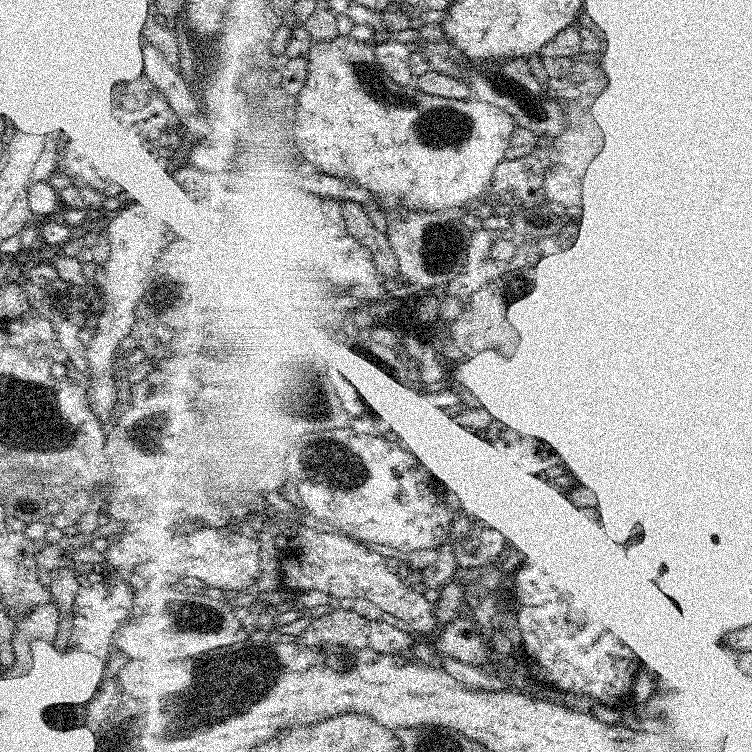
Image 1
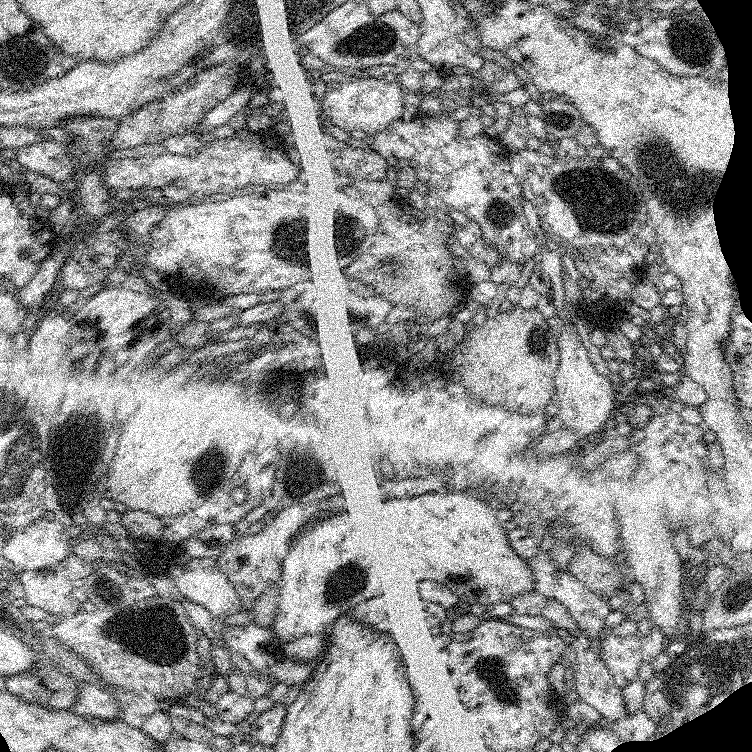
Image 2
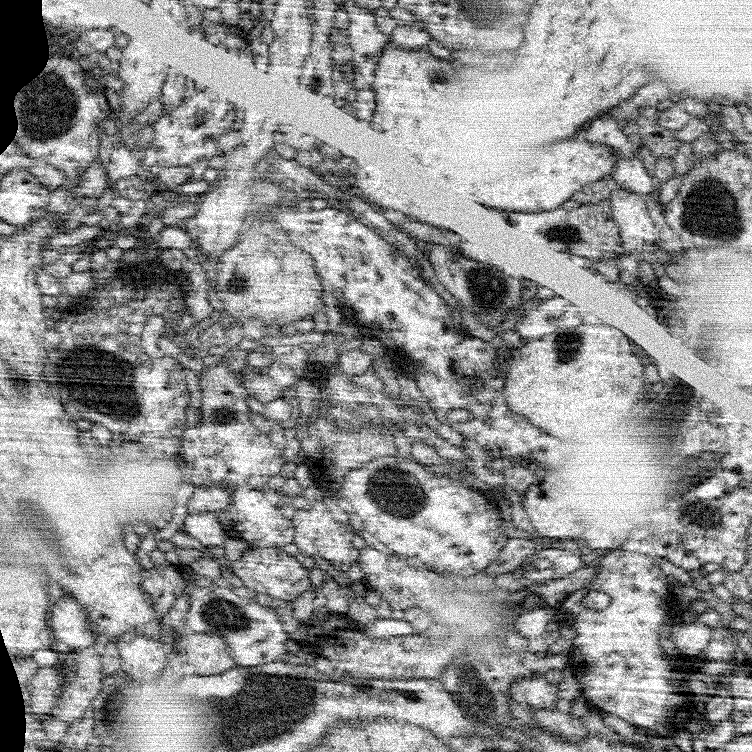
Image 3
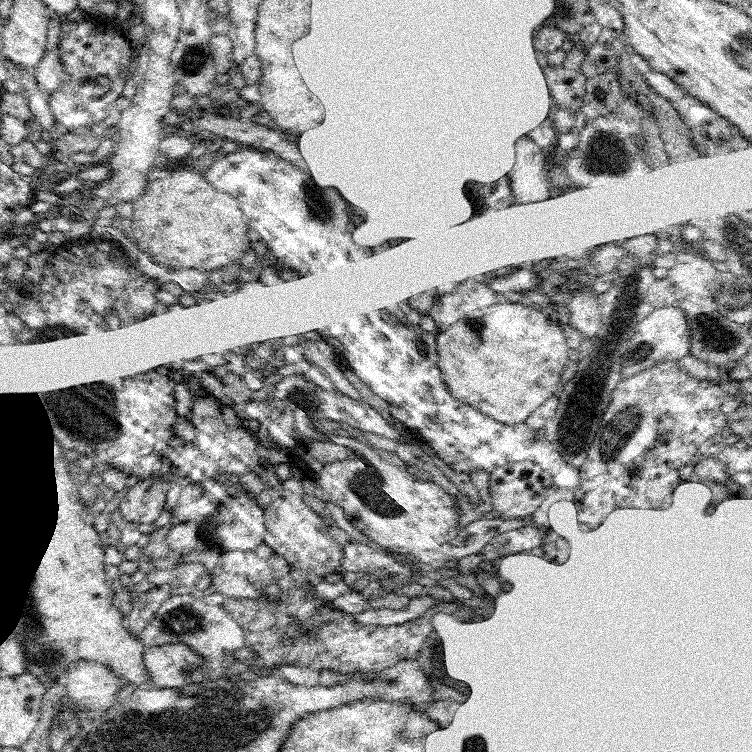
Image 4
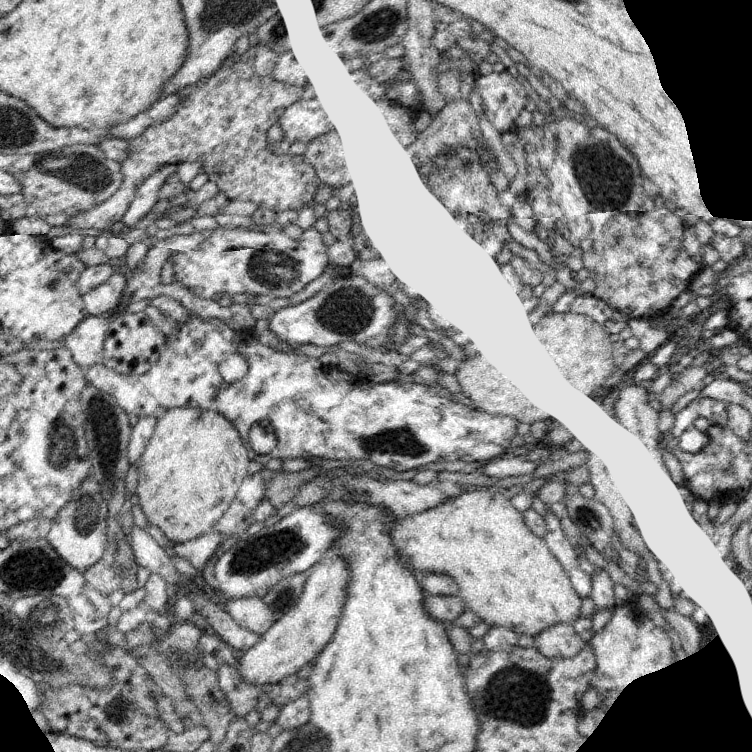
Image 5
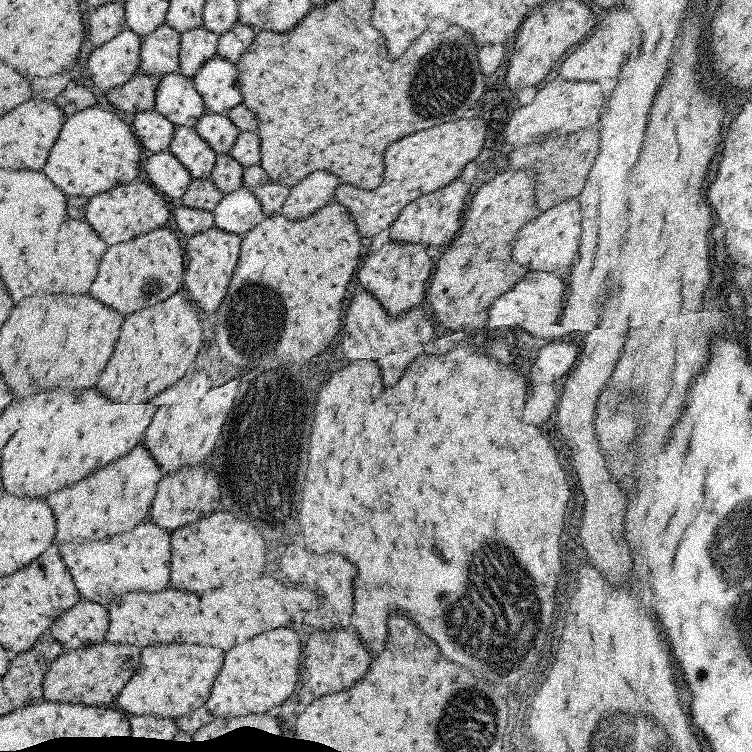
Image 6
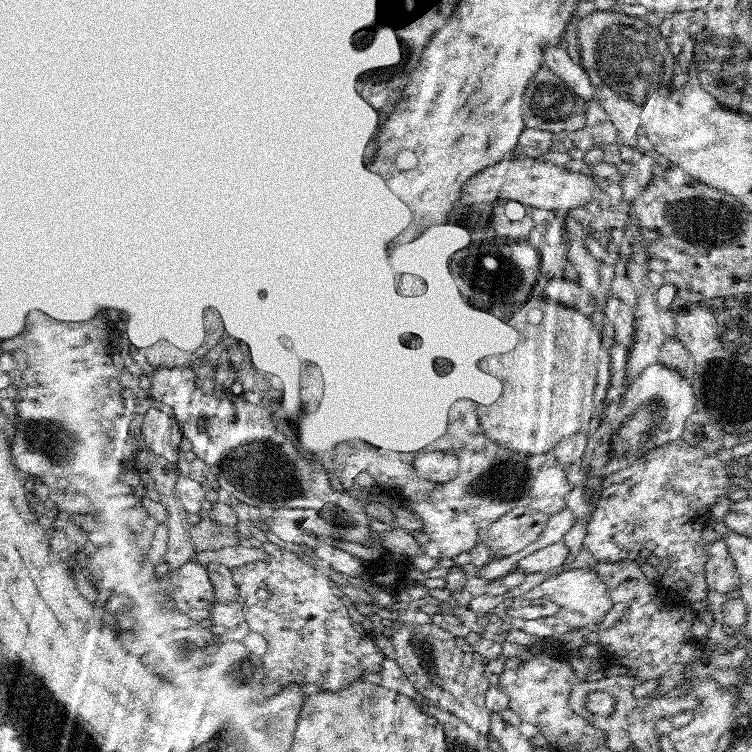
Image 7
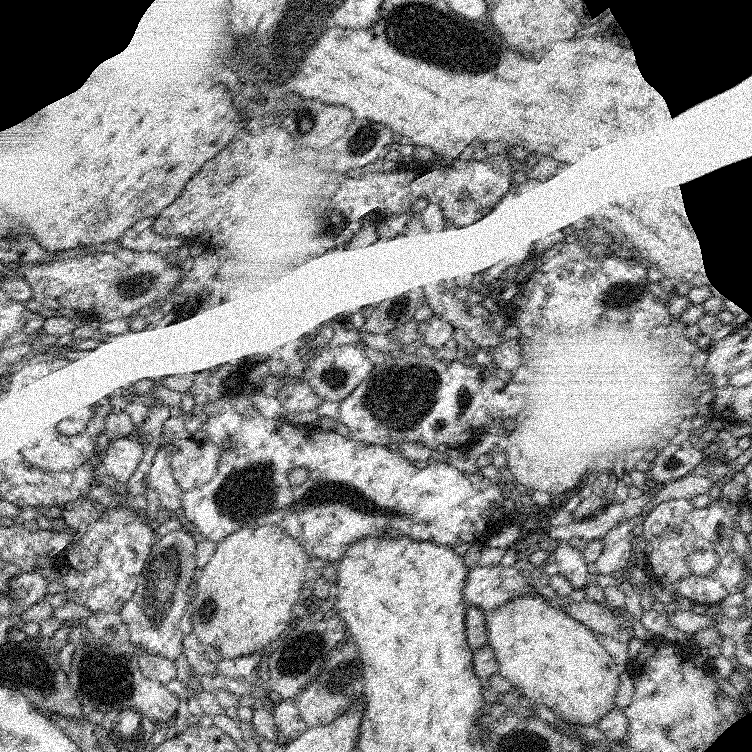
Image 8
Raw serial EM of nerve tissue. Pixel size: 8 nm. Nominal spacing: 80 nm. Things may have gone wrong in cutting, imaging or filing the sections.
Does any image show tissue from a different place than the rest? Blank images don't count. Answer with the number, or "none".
6

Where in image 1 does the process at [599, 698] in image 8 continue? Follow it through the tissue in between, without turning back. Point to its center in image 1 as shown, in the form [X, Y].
[416, 151]

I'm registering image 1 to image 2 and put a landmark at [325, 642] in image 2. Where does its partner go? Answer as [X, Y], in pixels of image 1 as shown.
[486, 90]

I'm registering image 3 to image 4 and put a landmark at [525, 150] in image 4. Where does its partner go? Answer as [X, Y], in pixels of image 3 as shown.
[630, 202]

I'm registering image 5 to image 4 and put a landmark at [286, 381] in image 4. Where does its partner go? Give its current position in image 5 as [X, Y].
[372, 322]

